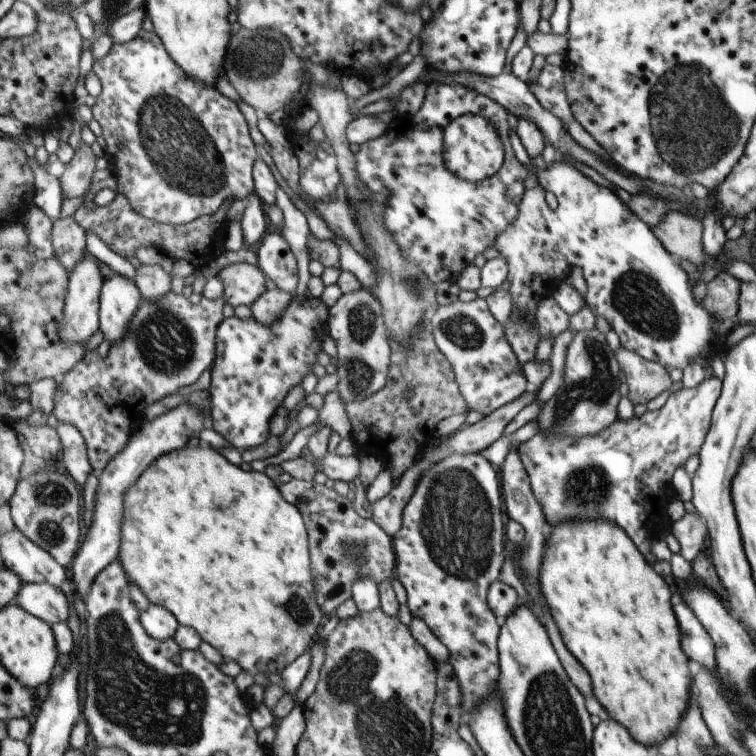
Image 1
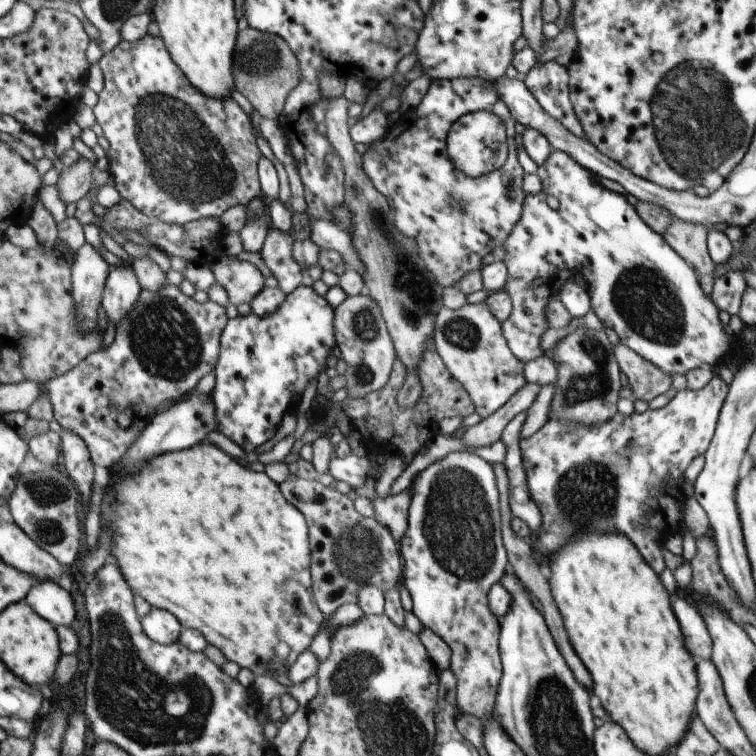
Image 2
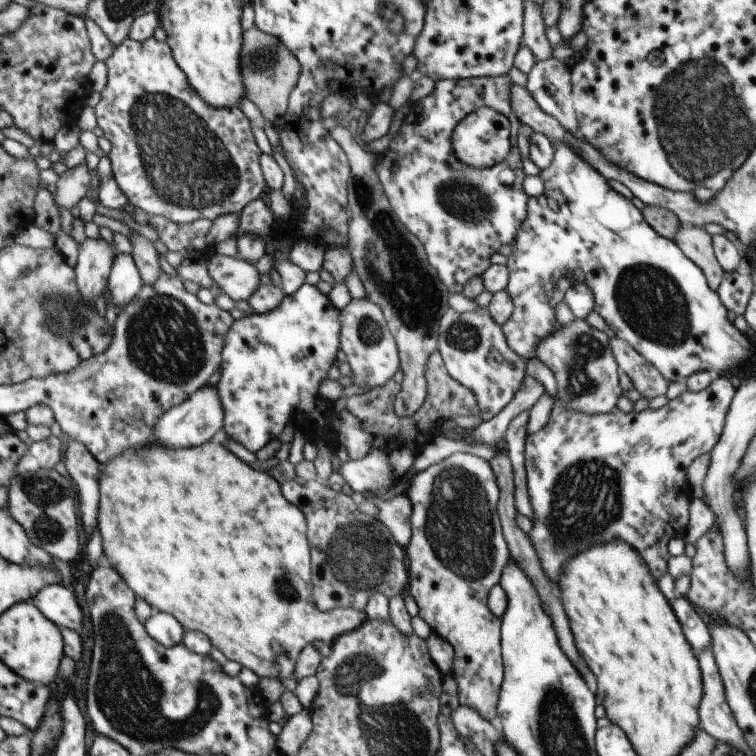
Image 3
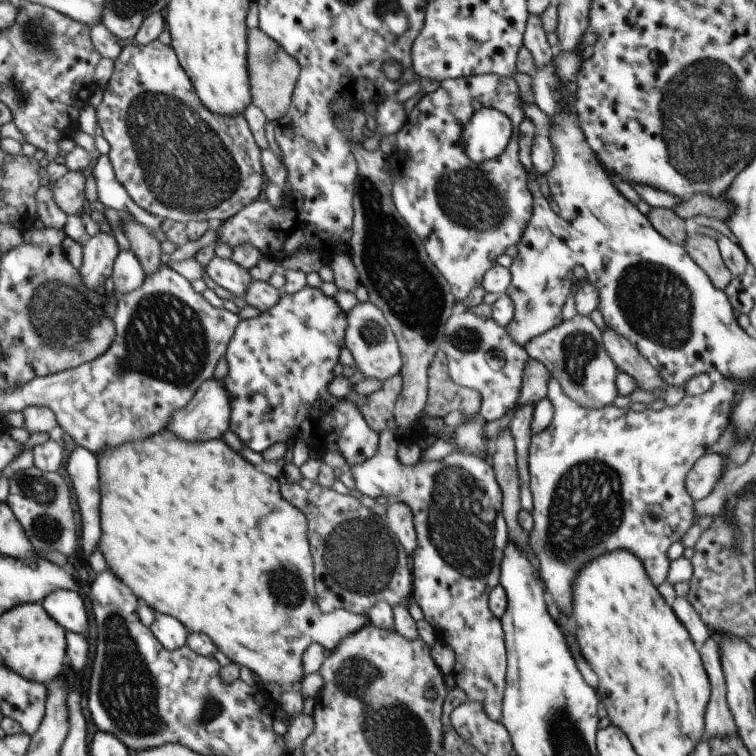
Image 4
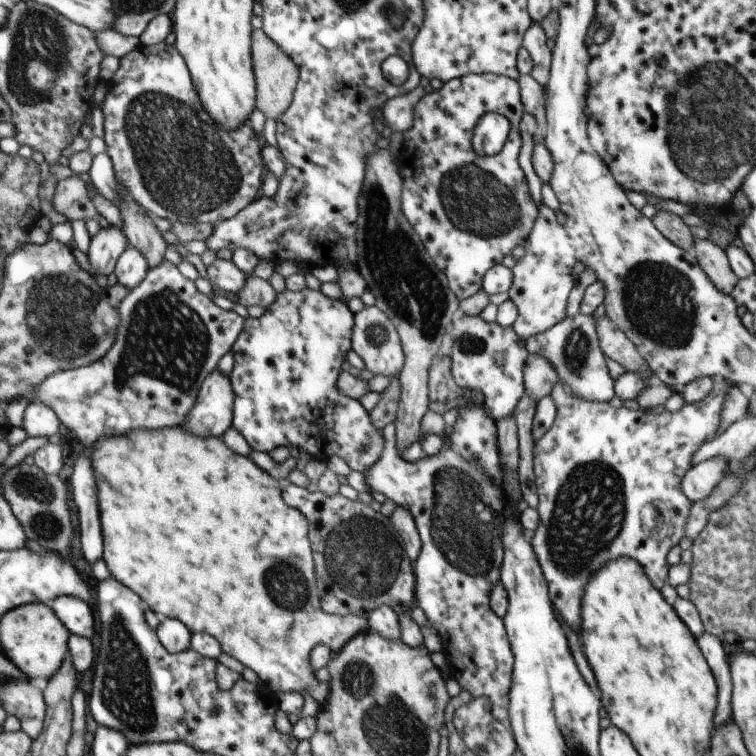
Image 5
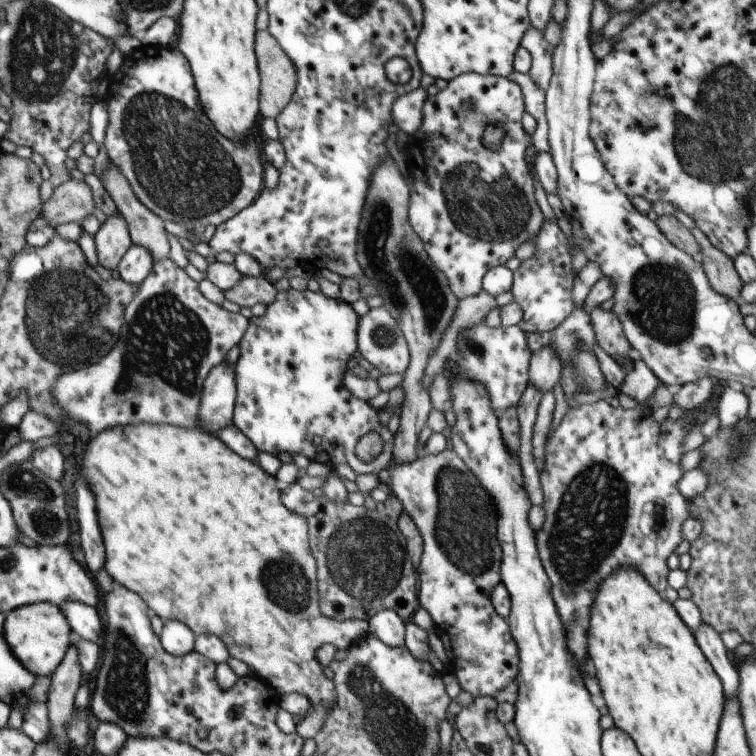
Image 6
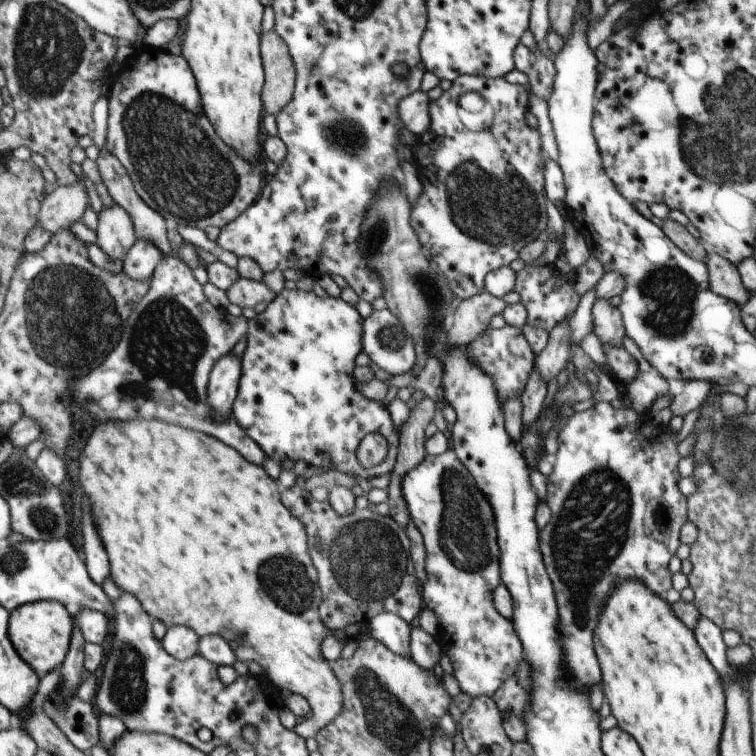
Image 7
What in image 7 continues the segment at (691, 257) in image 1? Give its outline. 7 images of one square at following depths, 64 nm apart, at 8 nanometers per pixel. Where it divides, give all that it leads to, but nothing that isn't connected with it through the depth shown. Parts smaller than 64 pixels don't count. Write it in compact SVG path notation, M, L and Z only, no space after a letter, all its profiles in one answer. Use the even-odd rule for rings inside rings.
M714 252L708 253L704 262L708 267L709 288L712 292L742 308L751 296L741 281L738 267Z

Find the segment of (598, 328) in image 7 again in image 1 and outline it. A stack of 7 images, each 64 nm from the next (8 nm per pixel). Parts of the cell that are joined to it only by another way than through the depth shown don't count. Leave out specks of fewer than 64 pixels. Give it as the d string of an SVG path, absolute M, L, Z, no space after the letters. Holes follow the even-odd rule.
M619 346L615 357L626 375L628 397L636 404L648 403L672 386L668 371L657 362L647 361L636 352Z

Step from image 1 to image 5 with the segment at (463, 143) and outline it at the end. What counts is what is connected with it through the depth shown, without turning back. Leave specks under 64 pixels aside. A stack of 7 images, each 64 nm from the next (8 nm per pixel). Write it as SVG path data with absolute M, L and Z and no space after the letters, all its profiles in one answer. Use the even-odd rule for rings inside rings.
M486 113L480 117L472 138L475 153L480 156L498 154L508 138L510 127L505 116Z

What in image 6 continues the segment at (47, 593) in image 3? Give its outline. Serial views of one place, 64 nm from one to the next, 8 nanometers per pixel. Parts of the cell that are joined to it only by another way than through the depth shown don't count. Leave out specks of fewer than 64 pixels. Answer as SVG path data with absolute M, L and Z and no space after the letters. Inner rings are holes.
M67 602L60 608L67 616L69 625L73 626L78 638L93 643L98 642L100 634L104 631L104 620L100 619L96 607L81 602Z

